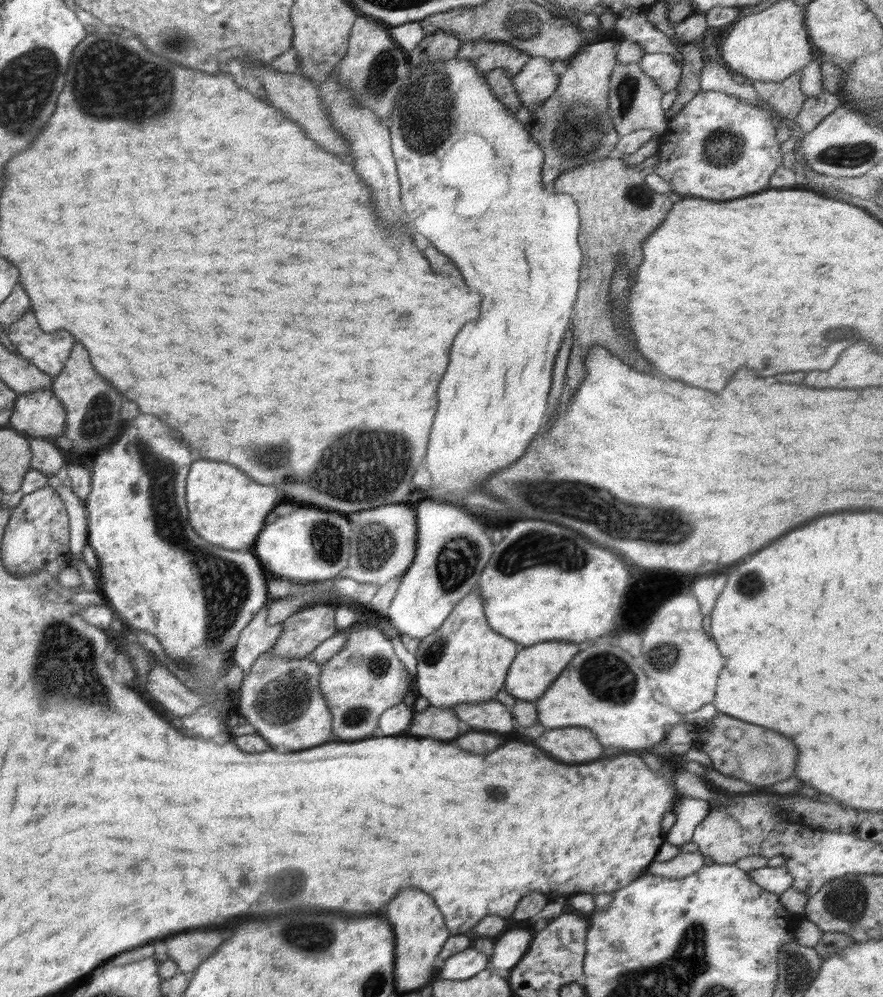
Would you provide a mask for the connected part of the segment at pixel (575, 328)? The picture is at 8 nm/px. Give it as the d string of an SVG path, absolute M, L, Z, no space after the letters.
M655 155L635 165L627 165L622 159L604 157L563 172L552 184L557 193L568 193L579 208L580 228L577 243L582 251L579 272L579 289L573 304L571 333L573 345L570 351L566 371L566 393L571 397L584 380L586 371L584 361L587 352L598 345L609 350L624 364L648 372L650 364L639 353L635 336L626 324L626 338L620 338L616 328L608 328L608 316L611 316L609 302L609 284L612 273L618 263L624 261L633 276L637 266L642 262L642 243L654 232L655 228L666 218L674 202L662 193L654 192L645 183L645 178L655 172L658 159Z

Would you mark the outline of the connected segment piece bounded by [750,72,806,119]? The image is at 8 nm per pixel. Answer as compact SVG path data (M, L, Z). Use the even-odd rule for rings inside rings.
M794 72L780 82L752 80L750 84L767 104L787 119L793 119L804 104L806 96L801 89L801 72Z

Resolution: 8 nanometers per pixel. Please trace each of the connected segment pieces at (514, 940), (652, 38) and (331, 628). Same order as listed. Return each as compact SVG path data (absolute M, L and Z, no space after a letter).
M526 929L506 930L494 940L493 955L490 964L494 970L506 974L526 954L532 942L532 931Z
M638 12L624 13L616 21L616 31L621 33L624 40L638 43L645 54L671 54L673 59L682 67L682 55L660 30L657 30L648 20L646 14Z
M334 601L294 613L282 623L283 631L271 650L271 657L301 659L324 640L338 632L334 621Z

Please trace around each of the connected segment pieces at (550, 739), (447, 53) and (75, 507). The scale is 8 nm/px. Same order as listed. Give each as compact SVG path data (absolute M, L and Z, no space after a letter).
M586 727L547 729L540 737L531 740L554 760L566 764L584 764L603 756L598 737Z
M434 32L416 46L414 50L406 52L410 60L411 68L430 61L447 61L457 56L461 43L456 36L448 32Z
M63 471L57 472L58 476L49 477L48 486L54 488L55 492L62 498L64 505L68 508L70 516L70 552L76 558L84 558L83 552L88 544L88 516L84 502L72 493L64 482L67 480Z

